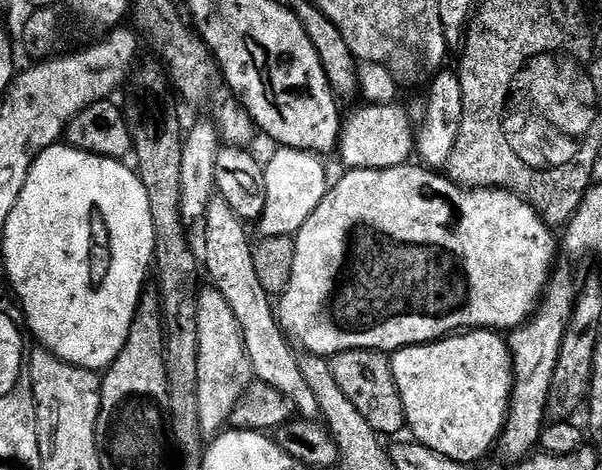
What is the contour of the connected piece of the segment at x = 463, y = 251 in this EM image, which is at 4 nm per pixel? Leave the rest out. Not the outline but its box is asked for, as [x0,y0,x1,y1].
[280,162,558,358]

